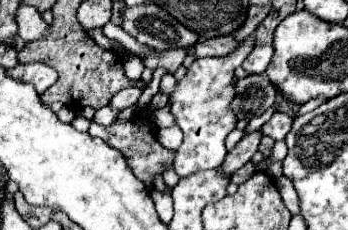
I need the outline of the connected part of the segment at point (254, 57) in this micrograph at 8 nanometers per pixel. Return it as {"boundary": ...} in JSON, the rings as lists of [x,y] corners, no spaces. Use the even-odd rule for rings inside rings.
{"boundary":[[[254,46],[254,50],[248,54],[248,58],[242,62],[242,68],[248,74],[260,74],[268,68],[270,60],[272,60],[272,46]]]}

